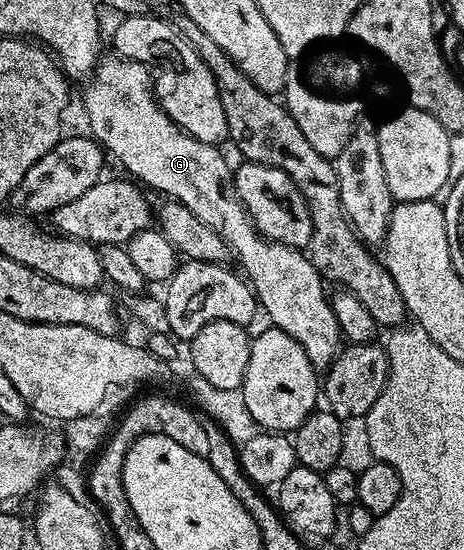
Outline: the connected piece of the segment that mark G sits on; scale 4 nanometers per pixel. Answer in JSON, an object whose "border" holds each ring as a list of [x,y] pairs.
{"border":[[[110,54],[107,60],[106,57],[99,59],[92,73],[92,79],[86,86],[86,120],[90,123],[89,131],[93,139],[97,140],[109,155],[111,152],[131,172],[129,175],[135,181],[141,182],[147,189],[155,188],[158,192],[167,192],[170,195],[167,197],[171,201],[183,204],[185,208],[192,210],[192,214],[196,214],[196,218],[200,218],[200,222],[212,226],[212,230],[216,230],[216,234],[220,234],[220,238],[224,238],[224,242],[230,247],[233,259],[235,261],[238,259],[242,263],[241,271],[253,288],[261,311],[270,315],[269,323],[284,334],[296,338],[296,342],[300,342],[304,354],[308,354],[316,370],[329,369],[340,351],[340,333],[336,314],[333,313],[333,306],[328,299],[324,277],[320,275],[317,266],[305,251],[289,248],[286,244],[277,244],[274,240],[268,240],[260,235],[250,220],[242,199],[238,196],[232,175],[232,164],[230,168],[229,162],[222,157],[223,149],[189,136],[159,106],[154,98],[152,72],[147,65],[117,54]]]}

